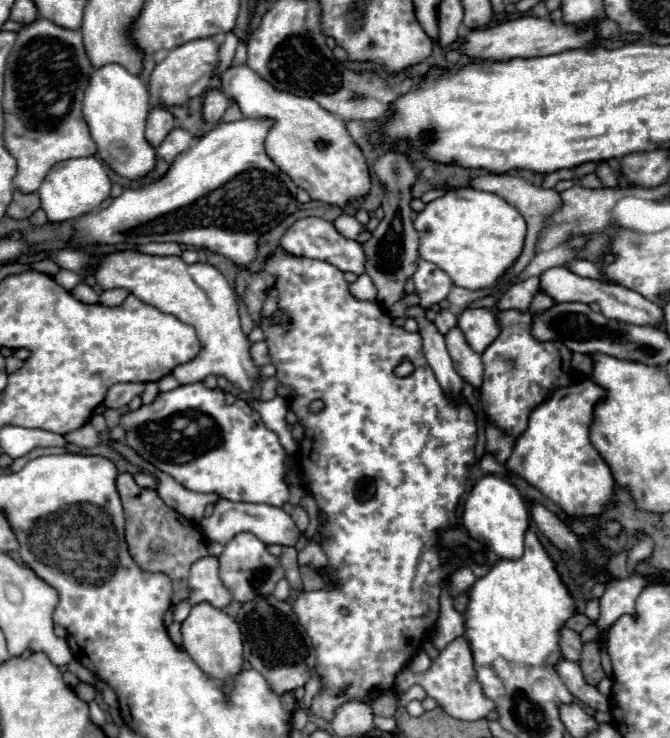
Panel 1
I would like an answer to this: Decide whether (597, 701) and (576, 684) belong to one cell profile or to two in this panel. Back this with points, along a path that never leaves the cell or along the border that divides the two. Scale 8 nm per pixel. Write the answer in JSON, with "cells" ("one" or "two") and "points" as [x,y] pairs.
{"cells":"one","points":[[583,697]]}

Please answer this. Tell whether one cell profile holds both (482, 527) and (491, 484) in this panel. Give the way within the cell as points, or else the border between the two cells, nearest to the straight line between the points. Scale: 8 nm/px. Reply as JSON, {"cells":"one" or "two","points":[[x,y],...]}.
{"cells":"one","points":[[482,522],[490,510],[499,486]]}

